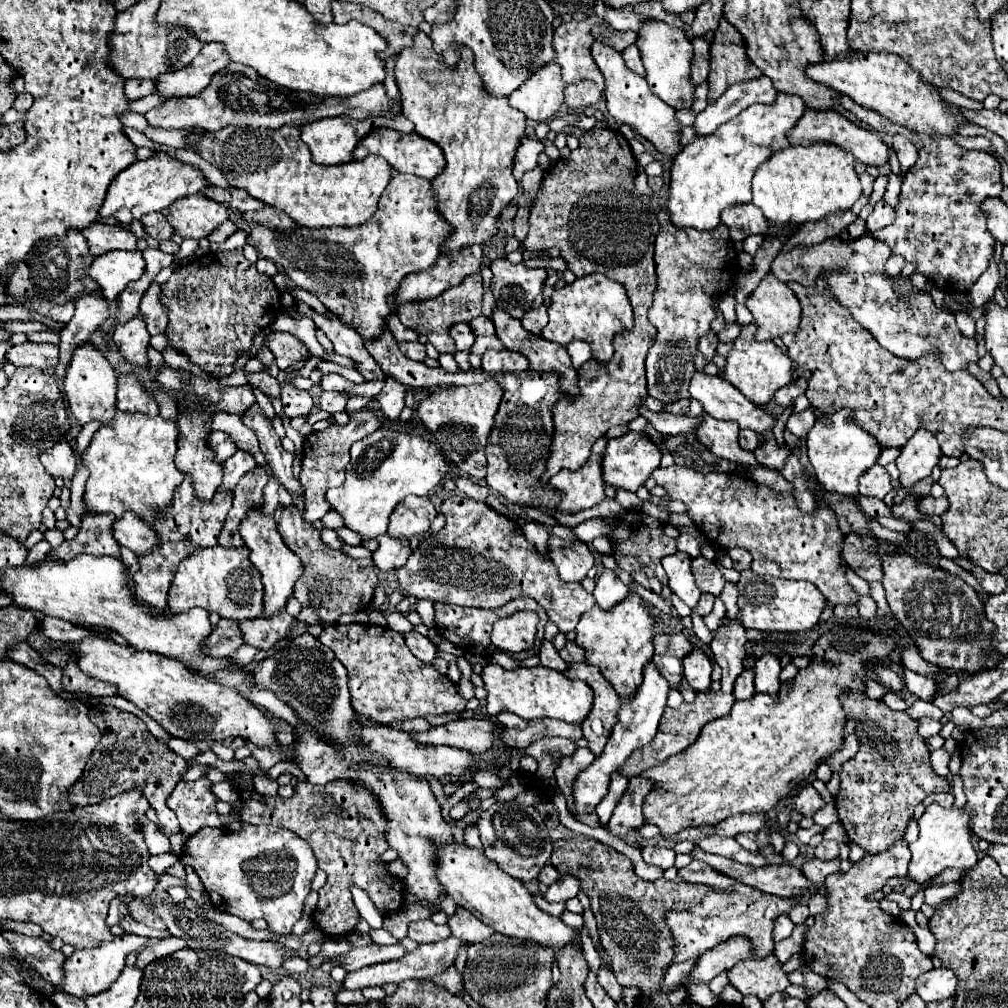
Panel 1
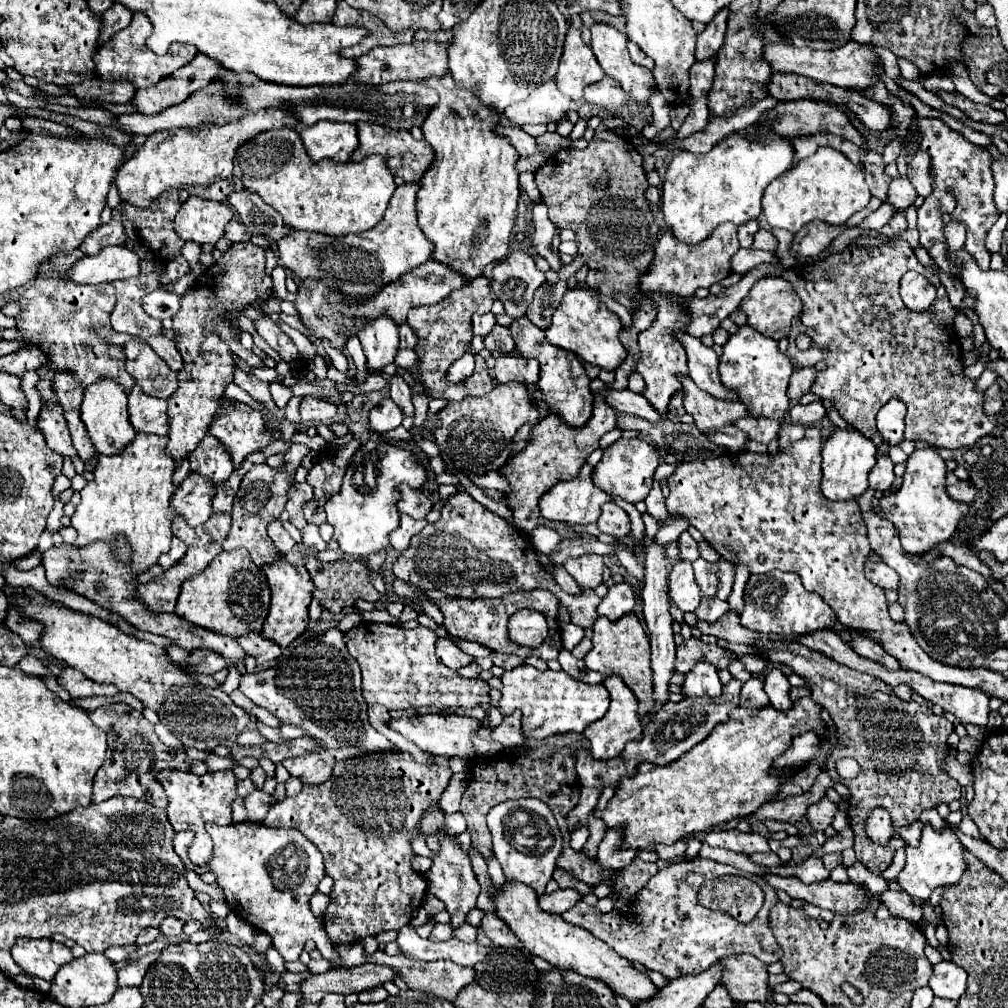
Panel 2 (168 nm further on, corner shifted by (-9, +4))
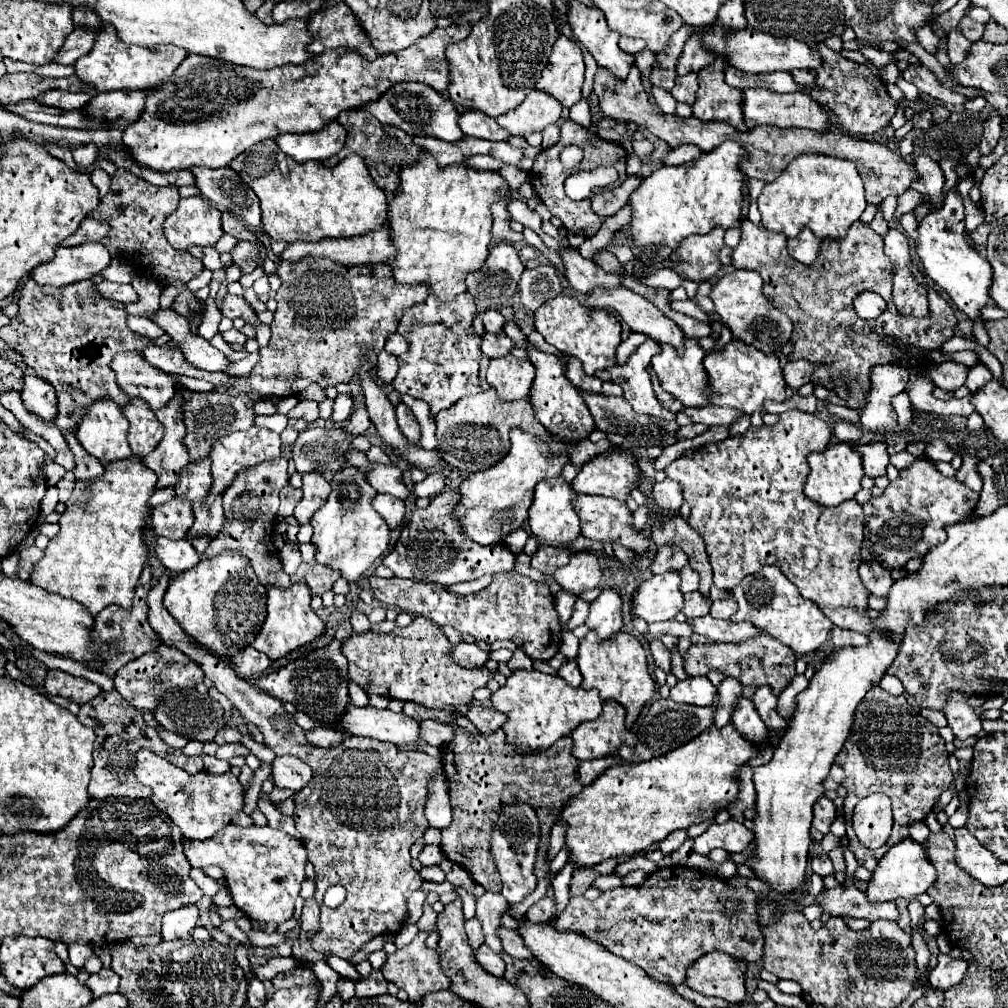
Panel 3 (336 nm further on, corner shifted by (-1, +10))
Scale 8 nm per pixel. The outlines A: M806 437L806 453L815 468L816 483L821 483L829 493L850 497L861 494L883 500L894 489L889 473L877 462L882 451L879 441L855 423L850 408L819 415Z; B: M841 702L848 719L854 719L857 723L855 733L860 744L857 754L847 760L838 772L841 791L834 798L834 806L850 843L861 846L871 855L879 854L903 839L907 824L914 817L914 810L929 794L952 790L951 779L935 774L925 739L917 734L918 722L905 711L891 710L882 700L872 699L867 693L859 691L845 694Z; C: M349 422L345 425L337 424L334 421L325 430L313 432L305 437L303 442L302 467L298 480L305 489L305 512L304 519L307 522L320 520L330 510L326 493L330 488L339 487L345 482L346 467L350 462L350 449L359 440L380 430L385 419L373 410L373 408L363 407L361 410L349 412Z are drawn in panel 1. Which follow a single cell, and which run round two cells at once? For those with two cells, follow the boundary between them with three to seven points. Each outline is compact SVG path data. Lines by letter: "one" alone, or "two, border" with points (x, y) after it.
A: two, border (877, 465), (875, 464), (867, 469), (858, 478), (858, 493)
B: one
C: one

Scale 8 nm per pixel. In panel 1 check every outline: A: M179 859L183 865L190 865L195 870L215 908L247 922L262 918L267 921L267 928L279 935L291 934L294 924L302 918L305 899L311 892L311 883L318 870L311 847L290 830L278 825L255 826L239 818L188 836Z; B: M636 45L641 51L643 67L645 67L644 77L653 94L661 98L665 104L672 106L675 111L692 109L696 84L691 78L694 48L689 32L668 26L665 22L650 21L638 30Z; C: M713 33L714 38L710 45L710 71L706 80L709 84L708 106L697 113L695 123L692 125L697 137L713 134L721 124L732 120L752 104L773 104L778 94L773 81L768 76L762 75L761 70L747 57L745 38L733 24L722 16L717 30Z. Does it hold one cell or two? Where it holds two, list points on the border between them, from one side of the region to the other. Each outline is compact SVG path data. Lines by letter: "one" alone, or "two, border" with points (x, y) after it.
A: one
B: one
C: two, border (762, 75), (731, 84), (714, 101), (708, 103)

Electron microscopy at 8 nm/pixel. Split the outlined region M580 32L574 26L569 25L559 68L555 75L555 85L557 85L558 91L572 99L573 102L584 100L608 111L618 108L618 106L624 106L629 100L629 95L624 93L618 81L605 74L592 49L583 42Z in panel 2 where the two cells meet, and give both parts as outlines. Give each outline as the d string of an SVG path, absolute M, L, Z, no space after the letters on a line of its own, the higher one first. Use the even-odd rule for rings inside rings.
M569 25L555 85L572 101L583 101L585 89L600 81L605 74L592 49L583 42L580 30Z
M604 76L600 81L587 86L583 100L611 111L612 108L624 106L629 100L629 95L624 93L618 81Z

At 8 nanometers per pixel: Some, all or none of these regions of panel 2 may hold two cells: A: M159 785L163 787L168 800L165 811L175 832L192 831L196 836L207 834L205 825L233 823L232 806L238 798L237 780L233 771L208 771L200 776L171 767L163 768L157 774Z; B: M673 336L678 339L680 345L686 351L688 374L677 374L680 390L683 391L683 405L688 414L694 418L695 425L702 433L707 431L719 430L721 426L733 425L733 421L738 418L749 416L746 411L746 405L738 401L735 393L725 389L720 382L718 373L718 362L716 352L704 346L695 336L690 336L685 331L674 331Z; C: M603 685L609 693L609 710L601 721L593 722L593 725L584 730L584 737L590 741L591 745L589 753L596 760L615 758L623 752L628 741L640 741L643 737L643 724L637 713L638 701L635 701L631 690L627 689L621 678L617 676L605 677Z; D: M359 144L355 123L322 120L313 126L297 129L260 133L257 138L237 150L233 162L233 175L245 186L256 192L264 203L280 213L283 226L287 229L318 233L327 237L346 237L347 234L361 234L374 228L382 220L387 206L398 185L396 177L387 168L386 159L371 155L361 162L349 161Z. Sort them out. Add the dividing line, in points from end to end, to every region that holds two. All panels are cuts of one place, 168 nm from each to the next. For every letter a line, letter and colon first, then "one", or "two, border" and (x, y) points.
A: one
B: two, border (687, 374), (699, 387), (710, 394), (720, 398), (737, 400)
C: one
D: two, border (298, 130), (299, 140), (307, 156), (313, 162), (325, 158), (338, 162), (349, 161)

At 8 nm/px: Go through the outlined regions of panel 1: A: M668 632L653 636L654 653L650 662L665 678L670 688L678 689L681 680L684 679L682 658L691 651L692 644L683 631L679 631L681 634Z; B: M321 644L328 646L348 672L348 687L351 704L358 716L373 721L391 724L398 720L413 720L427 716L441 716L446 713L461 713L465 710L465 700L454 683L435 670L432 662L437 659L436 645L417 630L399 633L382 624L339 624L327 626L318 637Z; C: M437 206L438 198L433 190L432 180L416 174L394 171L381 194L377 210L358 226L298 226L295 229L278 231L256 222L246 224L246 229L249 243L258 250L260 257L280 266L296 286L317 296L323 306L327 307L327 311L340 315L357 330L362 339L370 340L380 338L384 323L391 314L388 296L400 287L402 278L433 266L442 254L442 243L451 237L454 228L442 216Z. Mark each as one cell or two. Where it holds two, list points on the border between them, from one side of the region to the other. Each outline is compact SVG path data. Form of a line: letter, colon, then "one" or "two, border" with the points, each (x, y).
A: one
B: two, border (402, 633), (404, 645), (419, 659), (431, 664)
C: one

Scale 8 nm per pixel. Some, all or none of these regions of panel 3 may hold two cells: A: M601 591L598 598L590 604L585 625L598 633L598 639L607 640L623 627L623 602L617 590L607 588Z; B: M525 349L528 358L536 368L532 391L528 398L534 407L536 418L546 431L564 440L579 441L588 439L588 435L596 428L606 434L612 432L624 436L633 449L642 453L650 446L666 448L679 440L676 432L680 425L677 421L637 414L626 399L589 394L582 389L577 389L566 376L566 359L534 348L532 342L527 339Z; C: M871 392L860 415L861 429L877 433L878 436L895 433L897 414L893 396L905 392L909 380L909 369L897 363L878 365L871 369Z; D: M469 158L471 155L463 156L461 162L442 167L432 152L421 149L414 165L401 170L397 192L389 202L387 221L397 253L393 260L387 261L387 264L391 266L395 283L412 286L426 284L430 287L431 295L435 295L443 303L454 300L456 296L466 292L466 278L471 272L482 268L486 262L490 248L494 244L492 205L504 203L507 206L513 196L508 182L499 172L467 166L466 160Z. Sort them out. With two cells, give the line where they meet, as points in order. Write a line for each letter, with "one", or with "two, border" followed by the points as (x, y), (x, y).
A: one
B: two, border (578, 389), (577, 391), (589, 410), (595, 427)
C: one
D: one

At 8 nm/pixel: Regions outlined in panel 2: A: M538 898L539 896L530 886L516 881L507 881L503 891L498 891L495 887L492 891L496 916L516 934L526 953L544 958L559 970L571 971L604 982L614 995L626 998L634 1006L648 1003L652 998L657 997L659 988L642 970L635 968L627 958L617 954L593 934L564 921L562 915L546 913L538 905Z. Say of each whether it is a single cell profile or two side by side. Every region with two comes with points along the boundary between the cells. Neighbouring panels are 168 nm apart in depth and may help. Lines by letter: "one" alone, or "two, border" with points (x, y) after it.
A: one

